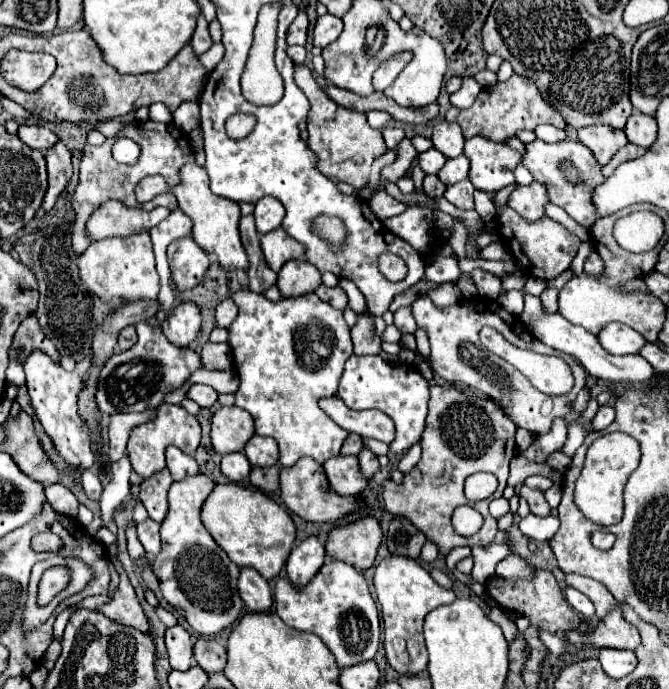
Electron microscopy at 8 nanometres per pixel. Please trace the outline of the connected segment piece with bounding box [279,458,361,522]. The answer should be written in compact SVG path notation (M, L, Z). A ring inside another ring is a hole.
M303 458L297 460L295 466L291 468L281 468L279 474L279 490L281 490L281 500L283 504L295 512L299 518L309 520L309 522L335 522L339 518L343 518L345 514L351 514L357 510L359 506L359 496L335 496L329 488L327 488L327 478L325 472L319 464L315 464L315 460L311 458Z

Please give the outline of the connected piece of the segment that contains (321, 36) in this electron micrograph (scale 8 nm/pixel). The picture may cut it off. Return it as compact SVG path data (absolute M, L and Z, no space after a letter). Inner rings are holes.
M333 14L319 16L317 24L315 24L315 30L313 30L313 44L317 48L325 48L327 44L331 44L331 42L335 42L339 38L341 30L343 30L341 18L337 18Z

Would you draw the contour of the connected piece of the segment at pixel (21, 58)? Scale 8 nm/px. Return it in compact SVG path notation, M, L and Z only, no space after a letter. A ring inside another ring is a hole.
M10 50L1 64L5 78L23 90L41 88L53 74L55 66L57 62L51 54L21 50Z

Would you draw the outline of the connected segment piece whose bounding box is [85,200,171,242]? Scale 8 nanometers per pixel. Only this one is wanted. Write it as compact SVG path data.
M105 200L89 216L85 230L87 230L89 240L97 242L107 236L123 236L123 234L133 234L143 228L153 228L169 214L171 210L167 208L143 210L143 208L129 208L121 204L119 200Z

